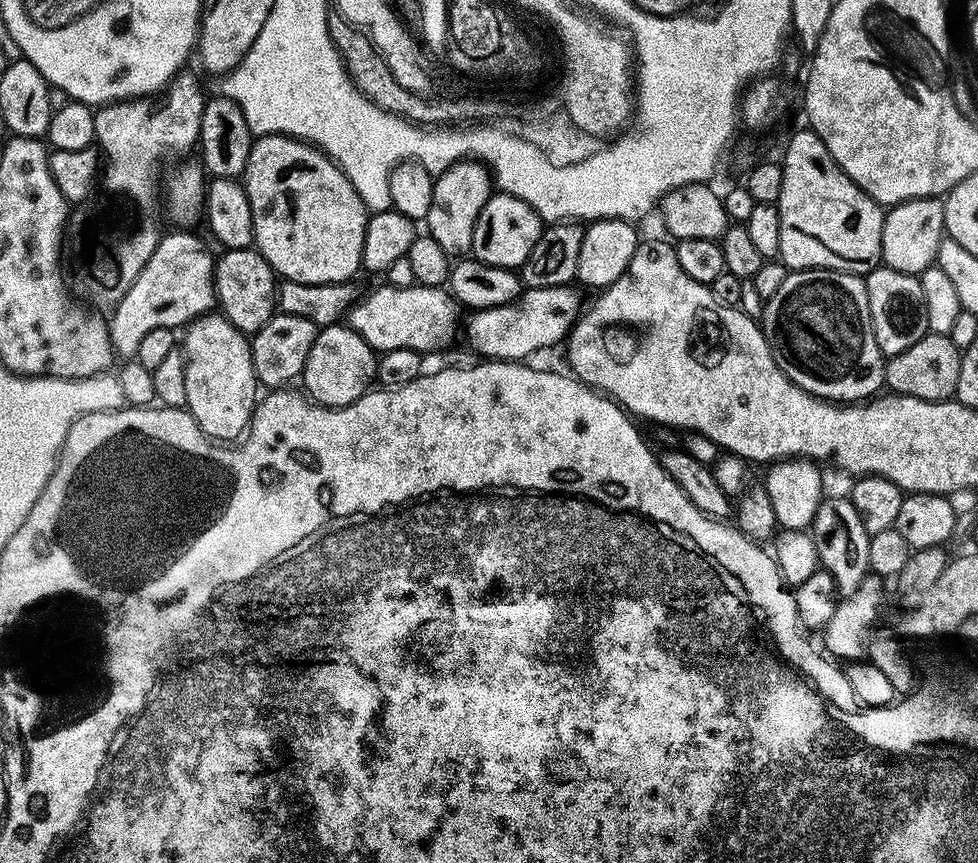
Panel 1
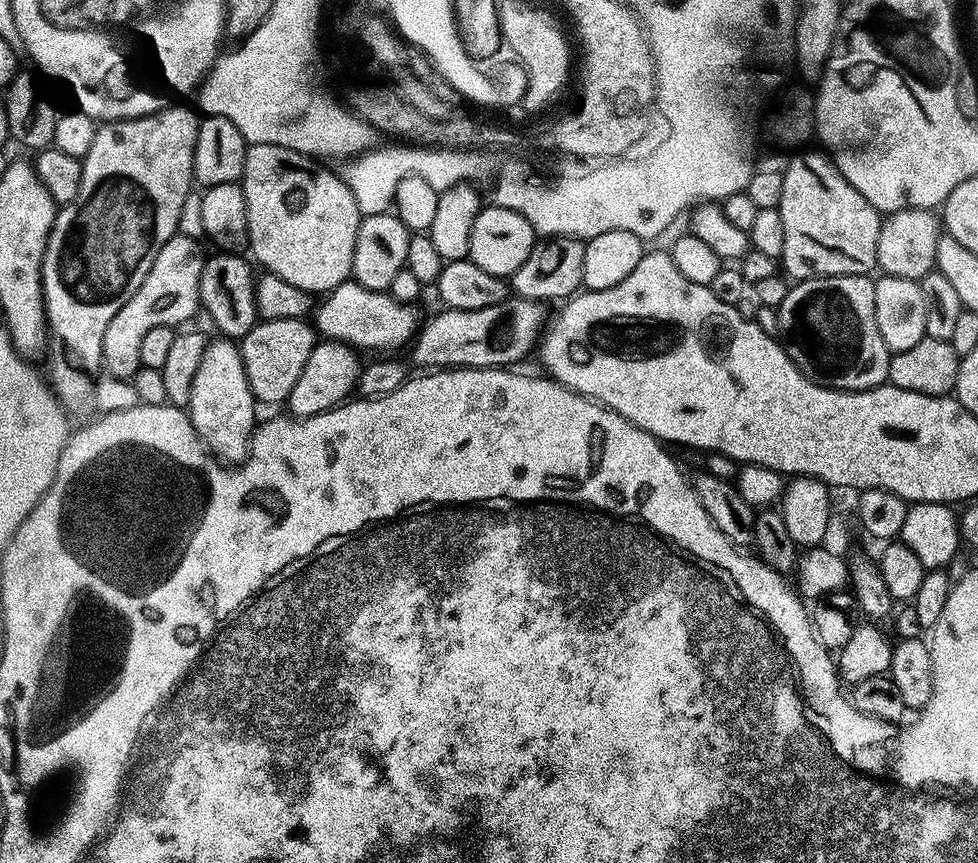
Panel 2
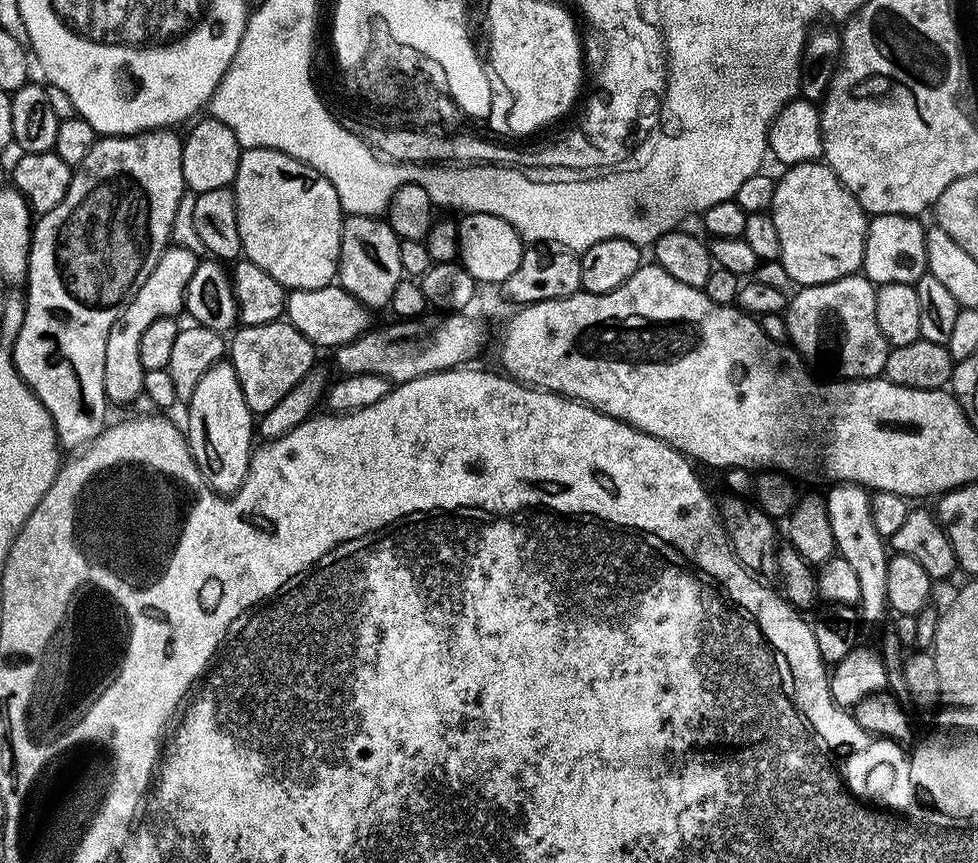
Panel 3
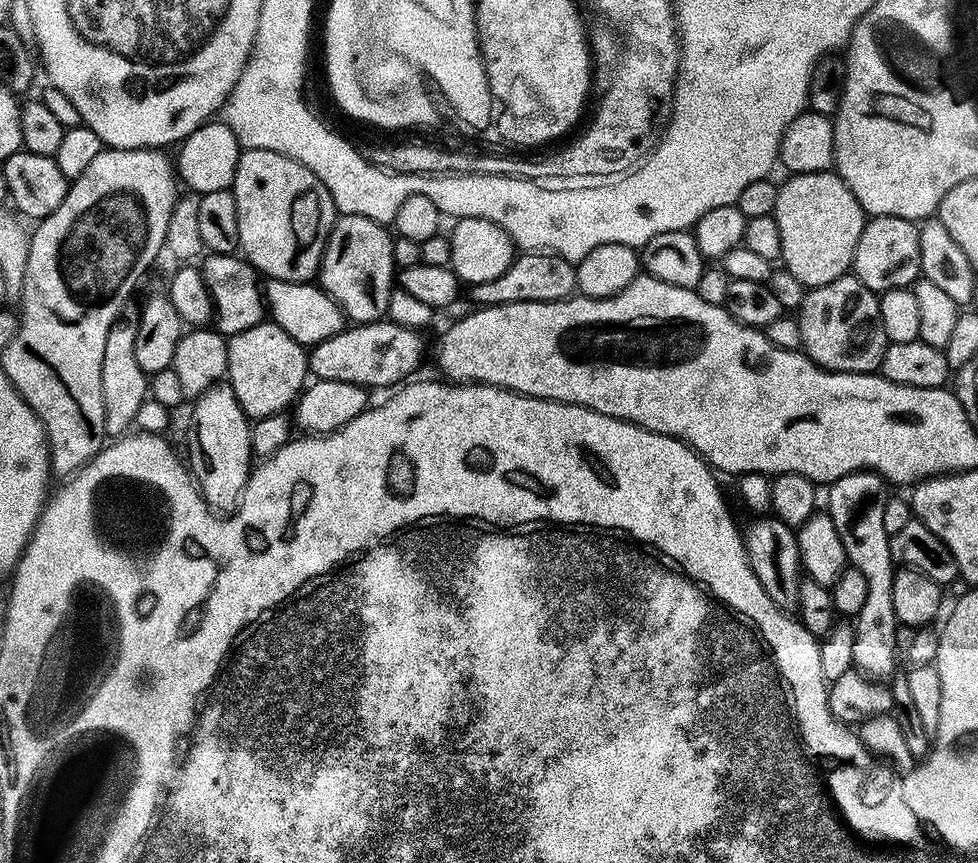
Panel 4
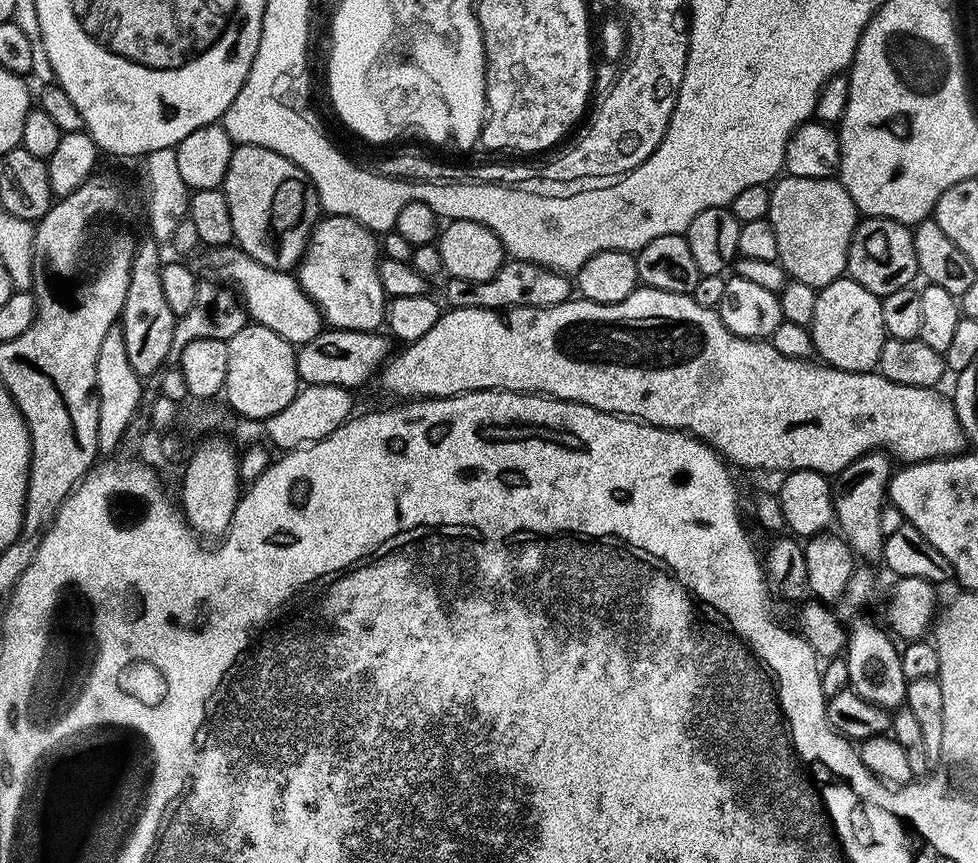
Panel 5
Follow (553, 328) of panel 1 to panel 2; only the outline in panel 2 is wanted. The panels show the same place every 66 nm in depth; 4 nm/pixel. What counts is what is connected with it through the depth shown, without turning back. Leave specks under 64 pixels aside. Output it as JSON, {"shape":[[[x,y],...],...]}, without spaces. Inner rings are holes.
{"shape":[[[509,297],[502,304],[480,310],[443,309],[420,326],[413,339],[412,358],[425,368],[511,367],[535,347],[548,313],[541,301]]]}

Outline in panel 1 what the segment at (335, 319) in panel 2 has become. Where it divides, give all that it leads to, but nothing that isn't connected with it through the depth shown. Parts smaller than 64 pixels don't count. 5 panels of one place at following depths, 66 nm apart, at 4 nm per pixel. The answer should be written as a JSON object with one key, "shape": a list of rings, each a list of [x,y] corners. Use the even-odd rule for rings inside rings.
{"shape":[[[415,283],[411,284],[409,288],[395,288],[389,284],[382,284],[382,287],[357,299],[349,308],[346,322],[370,347],[379,353],[412,348],[418,353],[427,354],[427,352],[436,352],[451,342],[452,335],[456,332],[456,323],[460,324],[462,320],[459,311],[461,312],[461,309],[447,287],[431,288]]]}

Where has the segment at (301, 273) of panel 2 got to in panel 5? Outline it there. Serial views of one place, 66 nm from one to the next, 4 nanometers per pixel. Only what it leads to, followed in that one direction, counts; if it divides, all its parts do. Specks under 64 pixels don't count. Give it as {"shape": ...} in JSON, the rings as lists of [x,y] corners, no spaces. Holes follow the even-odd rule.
{"shape":[[[253,144],[235,145],[230,154],[230,166],[222,185],[226,206],[230,206],[230,223],[234,225],[235,243],[241,252],[261,263],[262,266],[287,272],[295,269],[304,258],[304,249],[312,237],[322,209],[316,198],[316,190],[308,183],[304,171],[290,158],[274,150],[266,150]]]}

